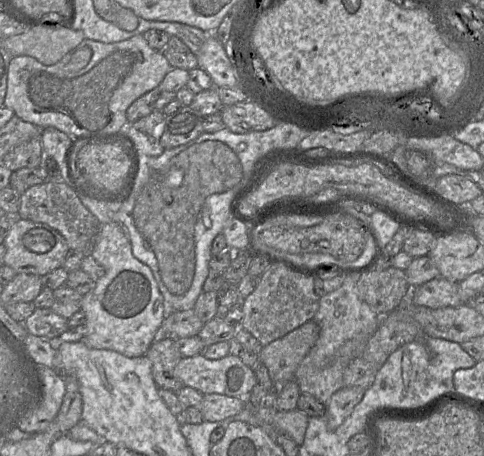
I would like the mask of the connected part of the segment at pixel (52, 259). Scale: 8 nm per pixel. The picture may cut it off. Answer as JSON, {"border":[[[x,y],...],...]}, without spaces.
{"border":[[[19,217],[13,218],[13,223],[3,245],[6,249],[4,265],[14,269],[17,274],[25,273],[37,276],[43,276],[62,267],[69,251],[66,240],[58,231],[47,224]]]}

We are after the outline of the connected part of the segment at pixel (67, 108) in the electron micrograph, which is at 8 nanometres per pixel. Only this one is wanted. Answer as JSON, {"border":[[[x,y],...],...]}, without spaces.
{"border":[[[142,34],[114,43],[85,38],[53,65],[44,65],[30,56],[13,57],[8,67],[4,106],[26,122],[41,128],[54,127],[70,138],[109,136],[125,129],[129,106],[140,96],[158,87],[171,68],[162,51],[151,48]]]}

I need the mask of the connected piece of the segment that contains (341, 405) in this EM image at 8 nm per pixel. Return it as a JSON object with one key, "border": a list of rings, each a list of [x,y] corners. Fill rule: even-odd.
{"border":[[[342,387],[336,391],[326,405],[326,418],[329,430],[335,431],[352,414],[362,400],[366,389]]]}

